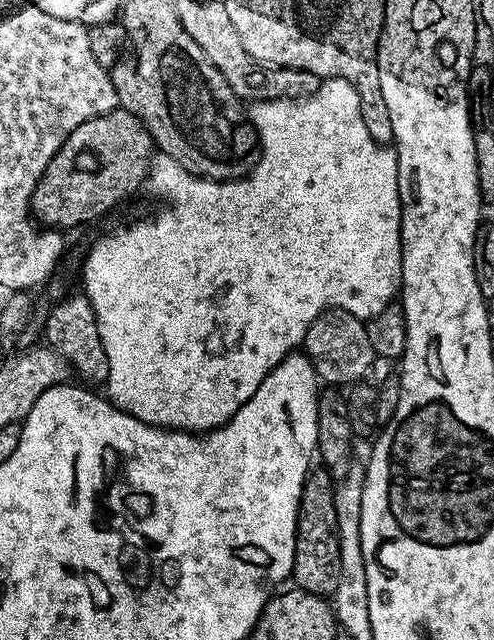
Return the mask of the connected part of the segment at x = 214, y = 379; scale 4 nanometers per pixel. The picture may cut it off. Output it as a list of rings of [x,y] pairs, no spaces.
[[[329,77],[321,80],[320,85],[310,94],[295,99],[281,99],[278,101],[258,101],[251,106],[252,110],[247,110],[247,120],[251,121],[256,128],[258,134],[258,153],[261,157],[257,159],[256,165],[260,169],[253,171],[249,177],[240,177],[232,185],[232,221],[228,221],[224,225],[224,221],[220,217],[215,217],[211,213],[212,201],[220,201],[224,197],[224,193],[216,185],[208,185],[204,179],[184,179],[188,181],[168,181],[164,185],[164,197],[168,200],[168,206],[164,209],[164,214],[160,213],[157,217],[152,217],[149,221],[140,221],[137,225],[132,225],[129,229],[124,229],[120,233],[120,237],[108,237],[105,241],[96,241],[92,245],[92,250],[88,253],[88,258],[84,261],[84,286],[83,292],[90,299],[90,303],[96,312],[98,319],[98,335],[102,335],[102,347],[106,347],[106,359],[108,360],[108,379],[106,382],[106,393],[113,405],[124,413],[129,413],[142,423],[147,425],[155,425],[157,429],[183,429],[185,433],[201,433],[209,432],[217,429],[218,426],[224,425],[229,417],[233,417],[244,404],[246,404],[254,395],[254,391],[258,391],[258,387],[266,379],[266,375],[270,375],[270,371],[274,366],[279,365],[289,353],[293,352],[303,342],[306,331],[310,327],[310,323],[314,323],[314,319],[318,319],[320,314],[327,309],[344,309],[350,315],[367,319],[377,317],[384,309],[389,308],[393,304],[392,301],[397,300],[398,294],[401,292],[400,276],[402,275],[402,251],[400,250],[400,192],[398,191],[398,163],[396,162],[396,150],[384,143],[377,143],[364,122],[362,115],[362,107],[360,106],[360,96],[358,91],[349,81],[341,77]]]

